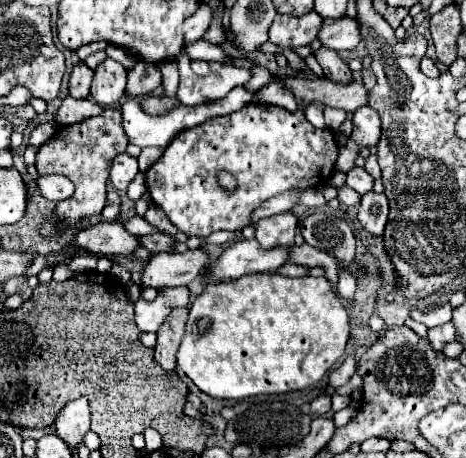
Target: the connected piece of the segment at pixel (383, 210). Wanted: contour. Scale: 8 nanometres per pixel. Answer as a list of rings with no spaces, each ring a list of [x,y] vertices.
[[[369,191],[363,195],[361,199],[361,207],[359,207],[359,223],[363,225],[365,231],[369,231],[371,235],[383,235],[385,223],[387,223],[387,197],[383,193],[375,193]]]

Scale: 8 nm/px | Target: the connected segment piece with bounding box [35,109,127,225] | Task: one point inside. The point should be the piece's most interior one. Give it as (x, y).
(83, 152)

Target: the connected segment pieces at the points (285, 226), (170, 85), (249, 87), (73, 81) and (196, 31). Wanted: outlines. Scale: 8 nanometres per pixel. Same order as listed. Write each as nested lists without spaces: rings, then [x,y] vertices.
[[[279,213],[255,223],[255,239],[263,249],[273,249],[279,245],[293,245],[297,227],[297,217],[289,213]]]
[[[165,61],[159,65],[161,73],[163,73],[163,93],[173,97],[177,93],[177,63],[175,61]]]
[[[253,67],[251,69],[251,79],[245,83],[245,91],[259,91],[265,83],[269,81],[269,71],[263,67]]]
[[[77,63],[69,77],[69,87],[67,87],[69,95],[75,99],[85,99],[89,95],[91,81],[93,81],[93,71],[87,65]]]
[[[202,2],[199,9],[197,9],[191,17],[185,19],[185,23],[183,23],[183,33],[185,33],[187,45],[193,43],[193,41],[197,41],[197,39],[201,39],[201,37],[207,33],[211,18],[211,7],[207,3]]]

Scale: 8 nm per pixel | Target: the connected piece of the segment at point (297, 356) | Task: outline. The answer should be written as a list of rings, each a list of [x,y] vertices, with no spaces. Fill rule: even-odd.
[[[273,273],[245,275],[233,283],[213,283],[195,297],[185,335],[177,351],[177,367],[209,397],[245,399],[263,393],[289,393],[315,385],[345,351],[349,315],[325,277],[281,277]]]

